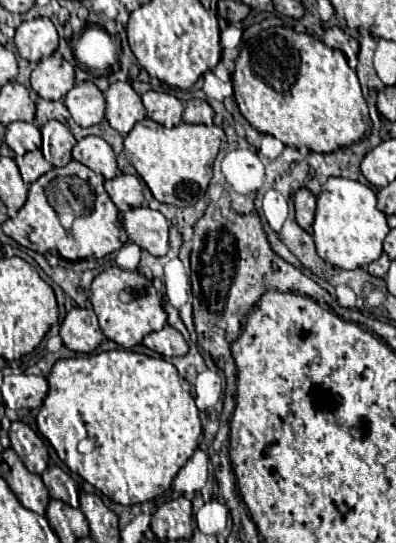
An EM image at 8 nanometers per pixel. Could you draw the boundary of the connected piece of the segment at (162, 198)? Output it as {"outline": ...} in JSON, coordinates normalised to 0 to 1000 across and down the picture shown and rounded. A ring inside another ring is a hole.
{"outline":[[[359,219],[313,256],[313,282],[404,374],[485,381],[520,355],[535,330],[535,300],[556,278],[561,252],[566,241],[545,230],[449,227],[434,238],[419,238],[384,219]]]}

